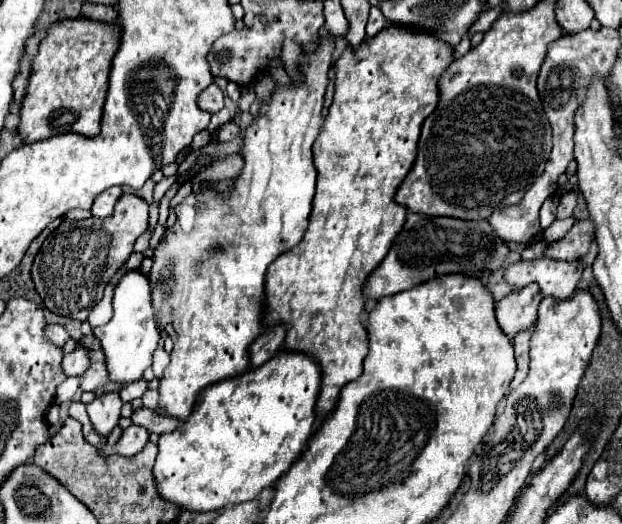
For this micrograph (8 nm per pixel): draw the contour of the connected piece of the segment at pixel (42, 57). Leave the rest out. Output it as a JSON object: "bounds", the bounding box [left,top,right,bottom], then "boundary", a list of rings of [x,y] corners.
{"bounds":[18,18,120,142],"boundary":[[[86,18],[76,20],[60,20],[48,28],[46,38],[40,42],[40,50],[32,60],[32,74],[28,80],[28,88],[24,100],[20,104],[20,124],[18,134],[22,142],[36,142],[48,136],[78,132],[82,136],[96,136],[100,134],[100,120],[102,120],[102,106],[106,100],[108,90],[108,74],[112,58],[120,44],[120,28],[110,24],[100,24]]]}

